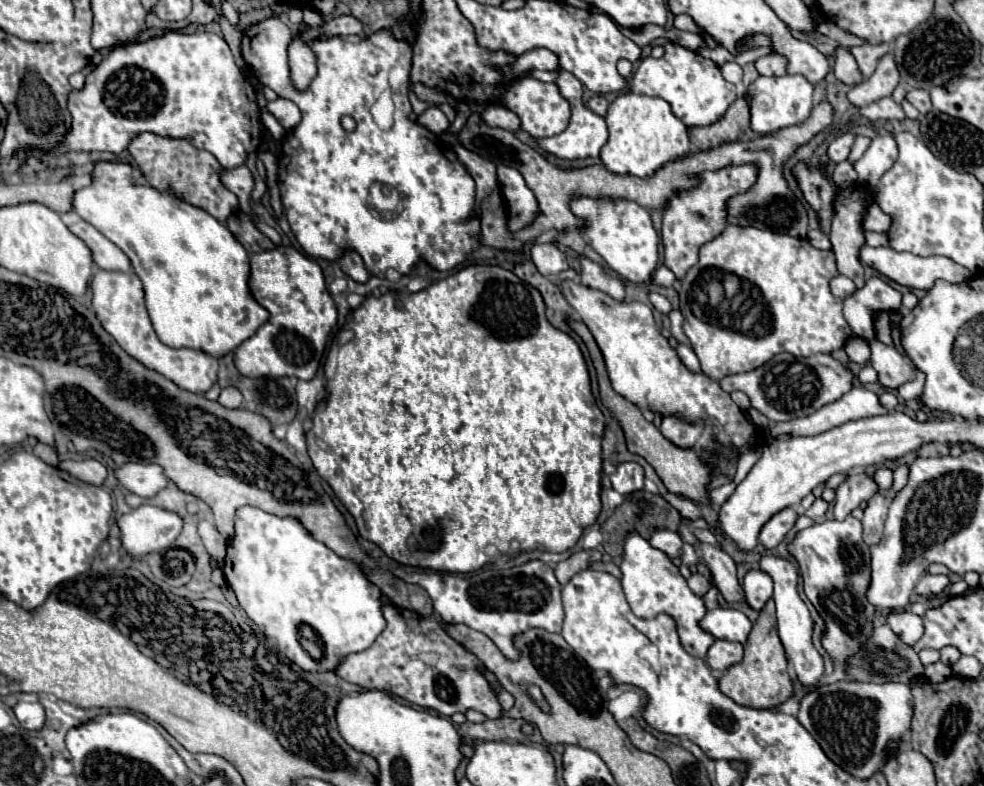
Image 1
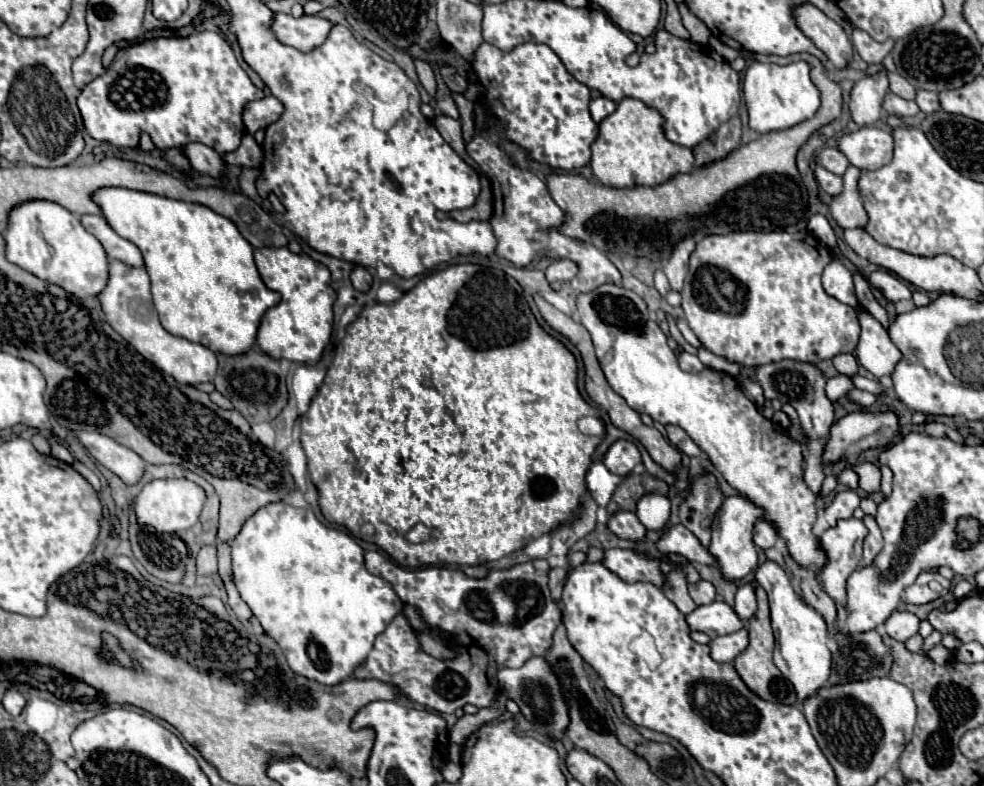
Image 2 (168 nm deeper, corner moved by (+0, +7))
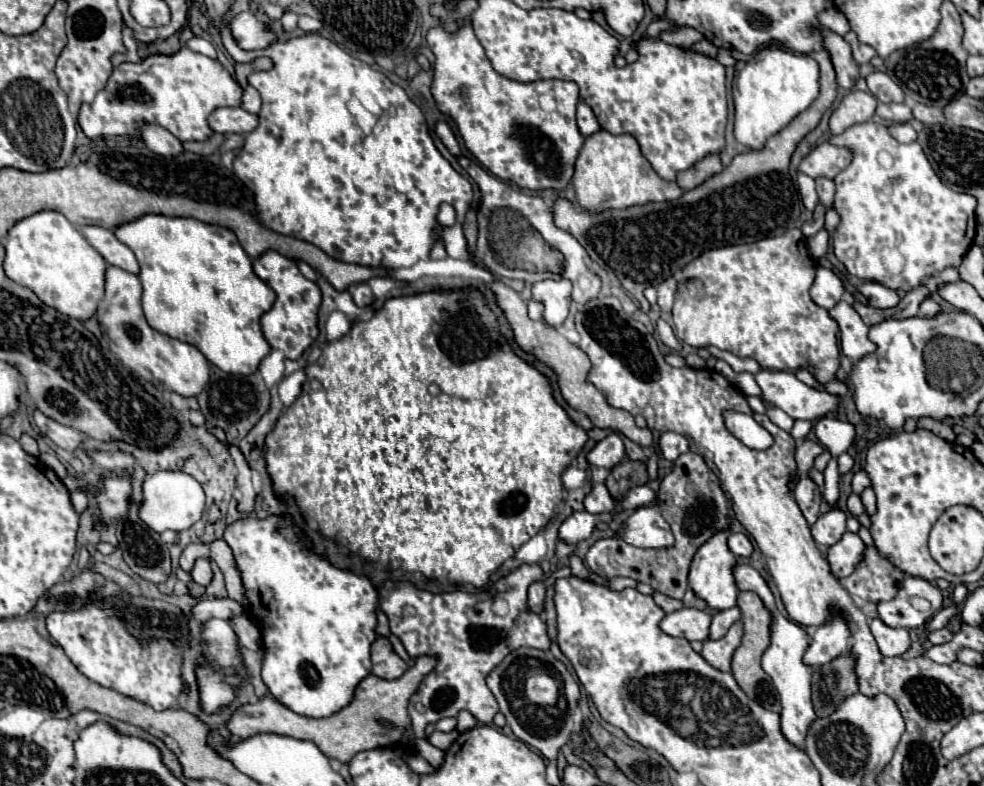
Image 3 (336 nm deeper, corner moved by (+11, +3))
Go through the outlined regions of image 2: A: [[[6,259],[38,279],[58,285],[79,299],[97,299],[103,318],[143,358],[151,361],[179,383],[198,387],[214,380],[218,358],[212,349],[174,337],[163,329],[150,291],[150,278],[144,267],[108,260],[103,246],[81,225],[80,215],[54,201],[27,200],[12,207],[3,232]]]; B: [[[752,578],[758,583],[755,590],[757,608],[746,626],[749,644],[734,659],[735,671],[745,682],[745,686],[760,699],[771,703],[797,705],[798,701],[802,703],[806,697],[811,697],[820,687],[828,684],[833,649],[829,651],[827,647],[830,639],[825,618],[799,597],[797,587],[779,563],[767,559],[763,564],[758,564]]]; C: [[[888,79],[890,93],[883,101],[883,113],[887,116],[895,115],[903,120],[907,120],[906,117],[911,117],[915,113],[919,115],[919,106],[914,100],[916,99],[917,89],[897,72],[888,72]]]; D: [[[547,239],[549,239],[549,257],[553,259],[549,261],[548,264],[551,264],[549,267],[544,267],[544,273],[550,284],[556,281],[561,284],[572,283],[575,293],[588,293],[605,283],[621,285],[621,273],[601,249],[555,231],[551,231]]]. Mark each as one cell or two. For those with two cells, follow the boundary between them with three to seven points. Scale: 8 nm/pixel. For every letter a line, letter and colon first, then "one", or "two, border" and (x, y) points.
A: two, border (109, 261), (107, 263), (106, 283), (95, 297)
B: two, border (758, 586), (764, 590), (769, 605), (774, 638), (772, 661), (792, 685), (798, 700)
C: two, border (890, 92), (892, 91), (904, 98), (913, 100)
D: two, border (551, 261), (568, 258), (575, 263), (577, 272), (573, 277), (572, 283)

